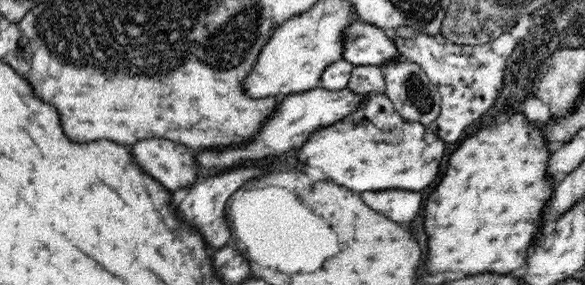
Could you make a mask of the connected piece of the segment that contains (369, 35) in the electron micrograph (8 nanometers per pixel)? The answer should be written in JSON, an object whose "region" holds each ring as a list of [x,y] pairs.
{"region":[[[357,20],[349,23],[343,32],[341,56],[353,66],[381,66],[401,55],[386,31],[372,24]]]}

